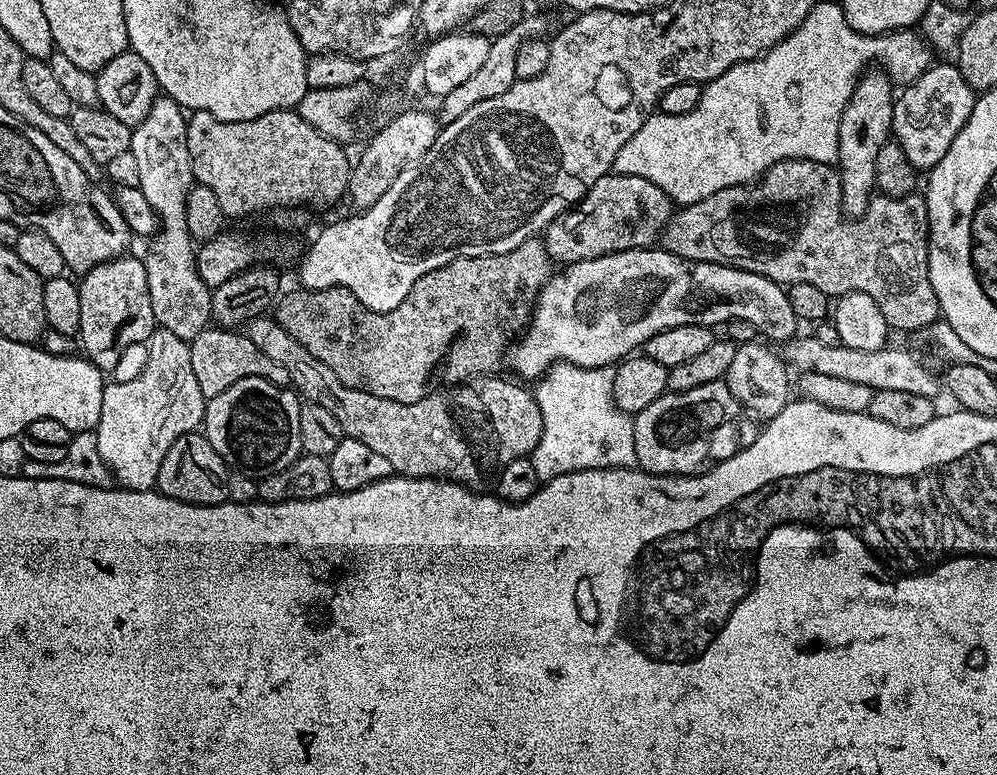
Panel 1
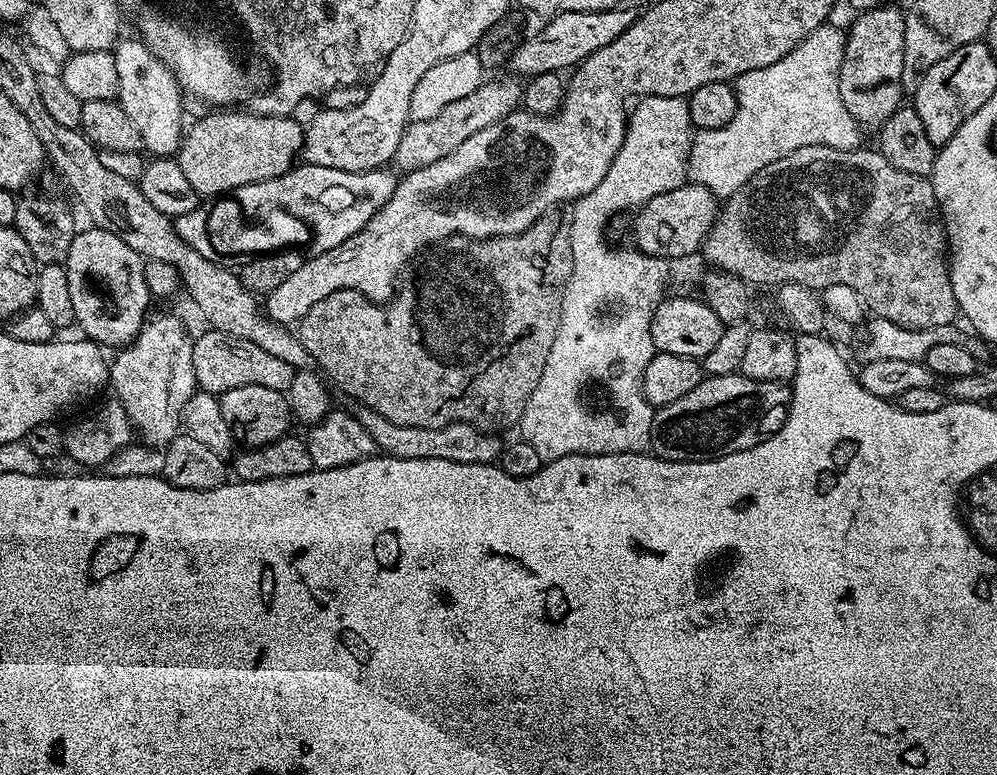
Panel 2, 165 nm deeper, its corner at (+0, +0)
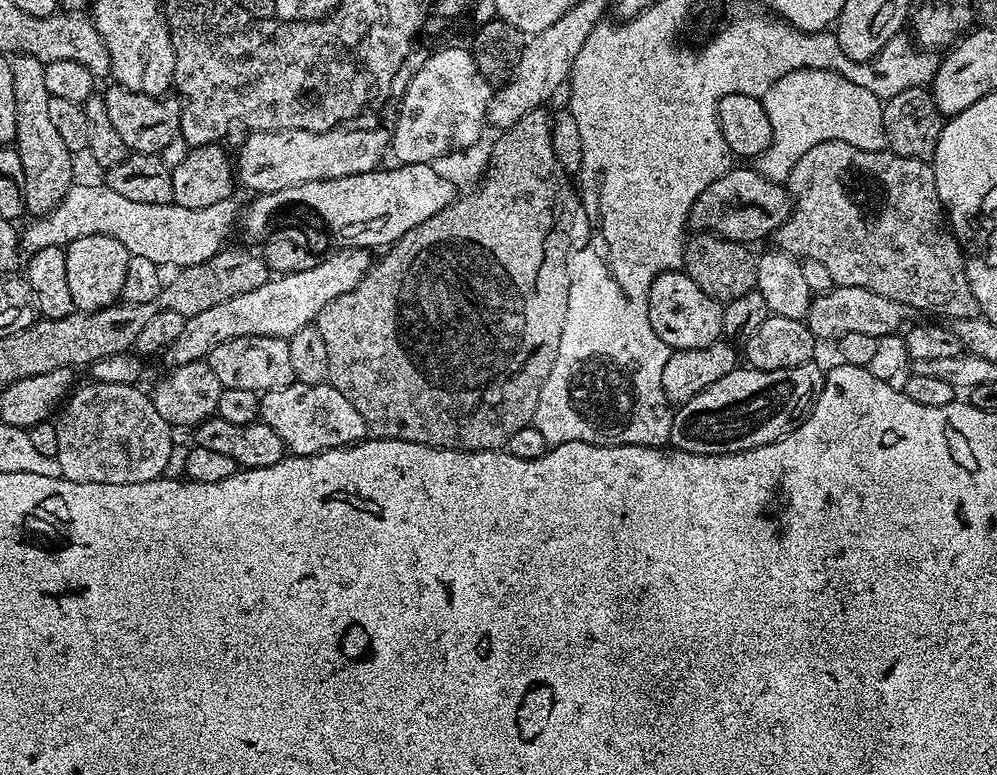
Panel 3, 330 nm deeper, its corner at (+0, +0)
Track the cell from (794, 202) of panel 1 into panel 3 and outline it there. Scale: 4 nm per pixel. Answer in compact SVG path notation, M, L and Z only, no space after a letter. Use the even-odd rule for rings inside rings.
M837 140L818 142L794 162L786 187L792 198L792 212L774 233L774 240L780 243L779 251L822 262L833 285L862 286L882 294L882 298L894 298L894 302L915 308L917 313L929 312L932 318L948 316L949 321L954 321L981 315L978 298L970 290L964 250L956 241L938 198L938 182L929 161L899 156L891 150L858 150Z

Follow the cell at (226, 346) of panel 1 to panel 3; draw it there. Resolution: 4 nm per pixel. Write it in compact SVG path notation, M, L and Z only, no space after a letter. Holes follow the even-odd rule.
M273 336L230 338L208 352L206 363L210 366L210 370L214 370L221 388L250 390L263 394L297 383L290 359L290 346L285 338Z

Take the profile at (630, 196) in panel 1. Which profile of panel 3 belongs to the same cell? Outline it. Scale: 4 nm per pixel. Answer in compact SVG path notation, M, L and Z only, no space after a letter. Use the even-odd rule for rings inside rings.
M733 166L722 178L710 182L710 186L706 186L706 190L702 190L702 194L698 194L698 198L688 214L687 227L696 232L713 232L714 235L727 240L753 242L752 240L760 240L763 236L771 237L776 229L782 226L782 222L786 222L786 218L791 212L792 198L783 183L768 180L762 173L757 172L755 167Z

